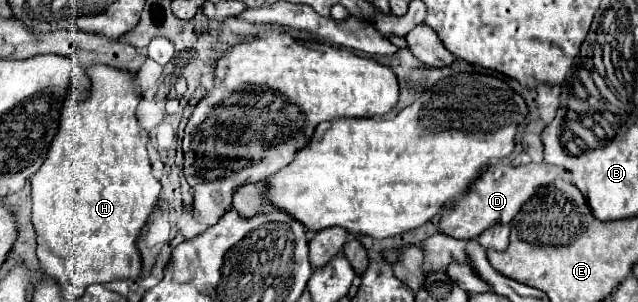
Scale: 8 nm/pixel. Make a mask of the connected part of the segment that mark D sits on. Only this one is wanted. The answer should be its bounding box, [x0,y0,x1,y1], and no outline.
[440,161,570,239]

